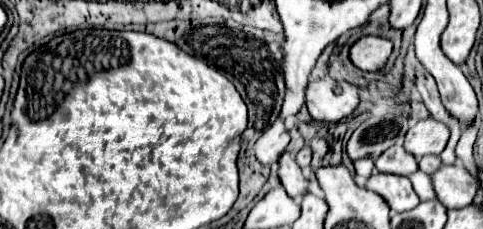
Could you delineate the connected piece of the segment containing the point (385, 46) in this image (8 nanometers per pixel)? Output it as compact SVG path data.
M363 35L351 45L349 59L361 71L379 71L387 63L391 51L393 51L393 43L389 39Z

